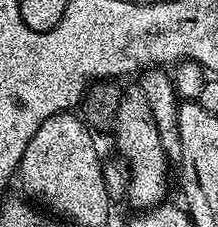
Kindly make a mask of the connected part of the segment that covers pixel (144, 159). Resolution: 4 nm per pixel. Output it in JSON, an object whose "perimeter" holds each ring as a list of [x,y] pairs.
{"perimeter":[[[139,86],[124,89],[119,110],[117,111],[116,155],[124,160],[129,168],[129,186],[127,200],[137,210],[153,208],[166,199],[165,191],[169,188],[169,155],[163,150],[163,142],[159,142],[159,130],[155,130],[155,118],[151,118],[151,106],[147,106],[147,98],[143,98],[143,90]]]}

